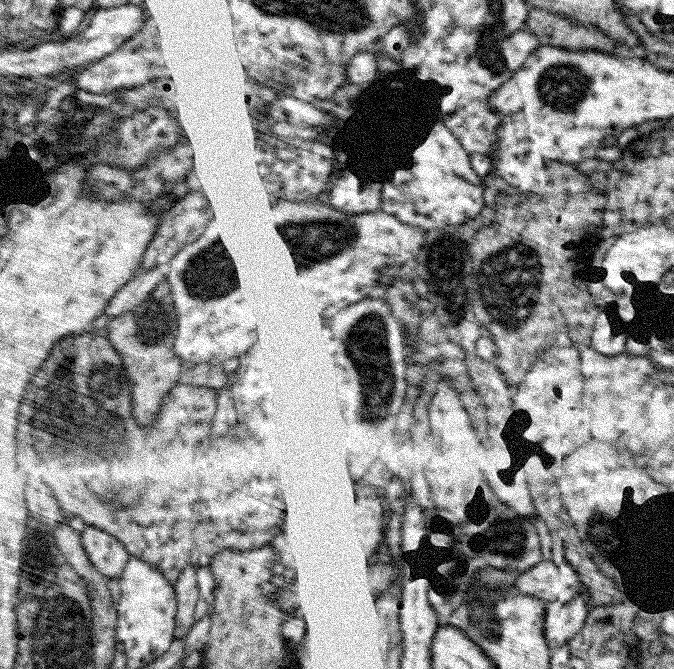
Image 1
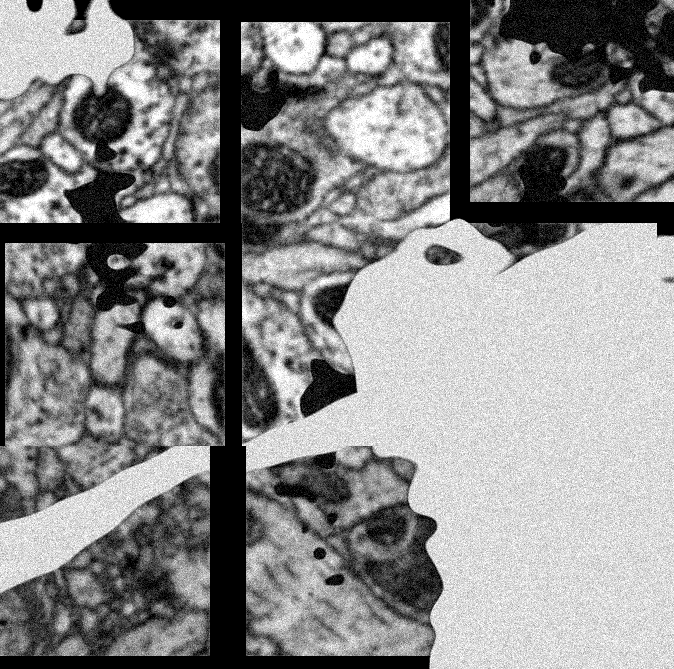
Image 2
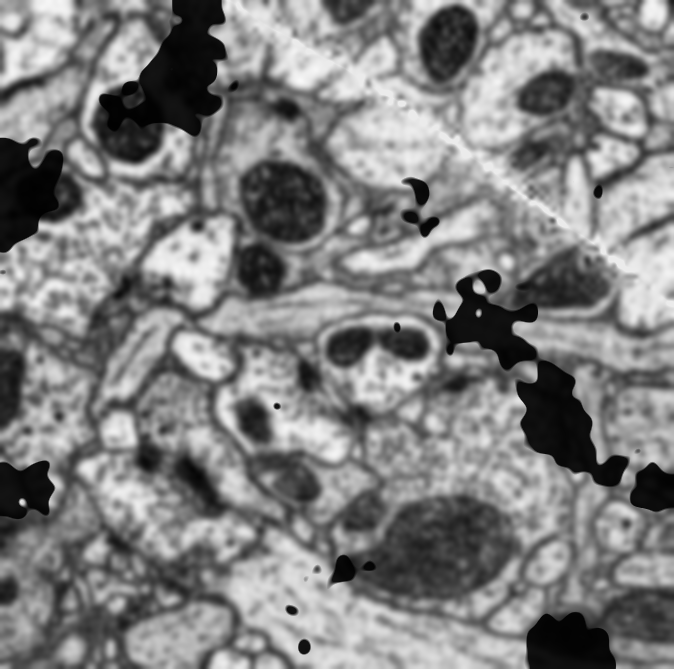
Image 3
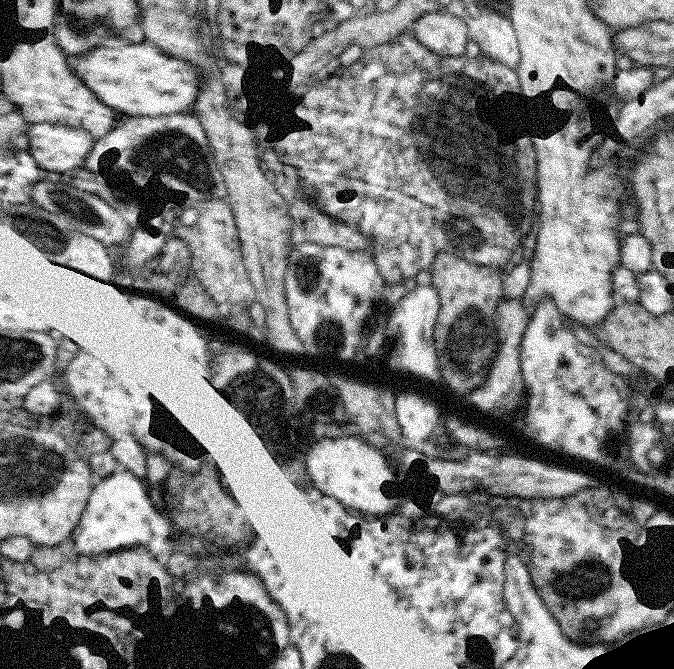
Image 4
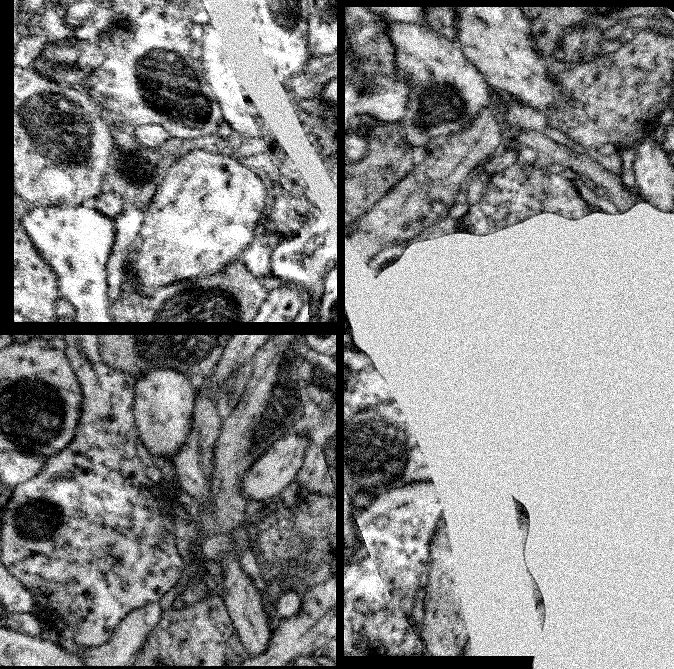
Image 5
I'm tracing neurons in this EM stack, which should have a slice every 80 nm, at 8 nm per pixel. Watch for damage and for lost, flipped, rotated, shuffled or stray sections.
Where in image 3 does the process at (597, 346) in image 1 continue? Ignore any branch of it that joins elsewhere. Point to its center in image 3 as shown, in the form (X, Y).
(380, 57)

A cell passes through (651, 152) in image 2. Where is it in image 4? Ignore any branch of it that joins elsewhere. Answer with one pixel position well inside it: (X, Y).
(39, 83)

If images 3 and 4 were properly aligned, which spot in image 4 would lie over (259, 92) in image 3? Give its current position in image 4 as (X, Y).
(159, 531)

